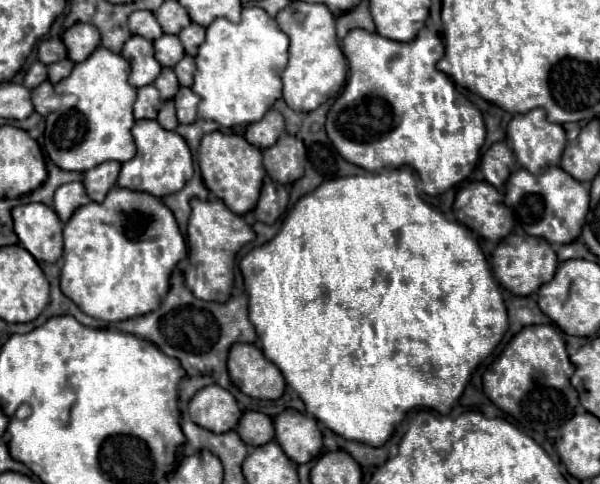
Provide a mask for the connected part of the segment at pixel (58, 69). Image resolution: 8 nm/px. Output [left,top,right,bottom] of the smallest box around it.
[49,59,73,85]

